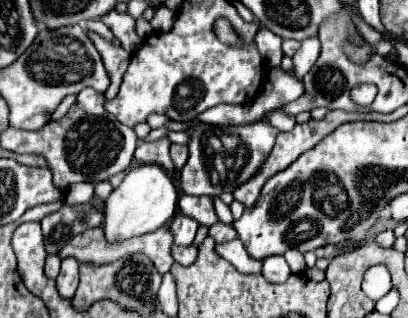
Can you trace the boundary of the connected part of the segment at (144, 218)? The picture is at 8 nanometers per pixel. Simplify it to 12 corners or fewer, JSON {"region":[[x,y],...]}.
{"region":[[132,168],[104,202],[106,242],[160,226],[178,192],[164,168]]}

